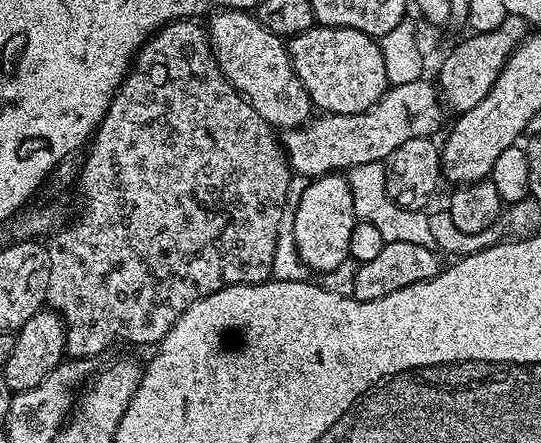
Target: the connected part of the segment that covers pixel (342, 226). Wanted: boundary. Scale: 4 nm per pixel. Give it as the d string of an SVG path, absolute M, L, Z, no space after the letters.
M333 172L311 179L302 193L298 210L294 212L294 244L297 245L297 256L312 272L329 272L338 268L343 261L350 258L350 232L356 227L357 221L352 185L343 173Z

